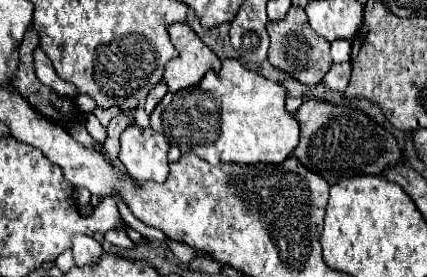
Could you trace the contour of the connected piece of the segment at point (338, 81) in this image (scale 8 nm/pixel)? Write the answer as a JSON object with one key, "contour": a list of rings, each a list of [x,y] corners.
{"contour":[[[341,62],[341,64],[333,64],[329,68],[329,72],[325,74],[323,82],[331,90],[343,92],[347,88],[347,84],[349,84],[349,76],[351,76],[351,64],[349,62]]]}

